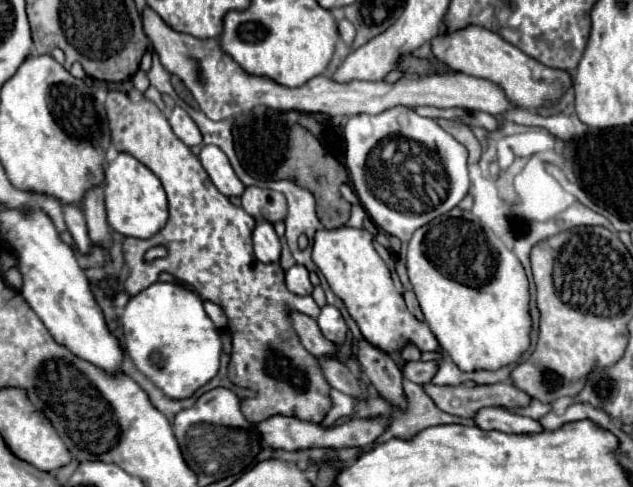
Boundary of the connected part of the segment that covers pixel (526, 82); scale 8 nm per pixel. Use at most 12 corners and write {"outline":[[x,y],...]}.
{"outline":[[442,25],[434,59],[498,83],[524,109],[554,103],[566,71],[494,31]]}

